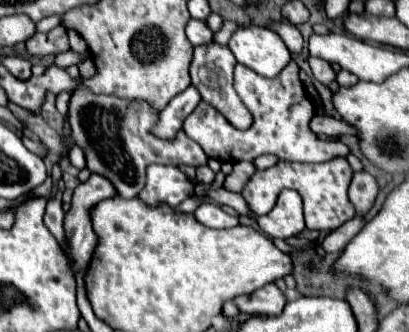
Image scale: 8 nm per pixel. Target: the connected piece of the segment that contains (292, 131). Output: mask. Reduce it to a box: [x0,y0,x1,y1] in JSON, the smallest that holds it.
[184,60,350,162]

